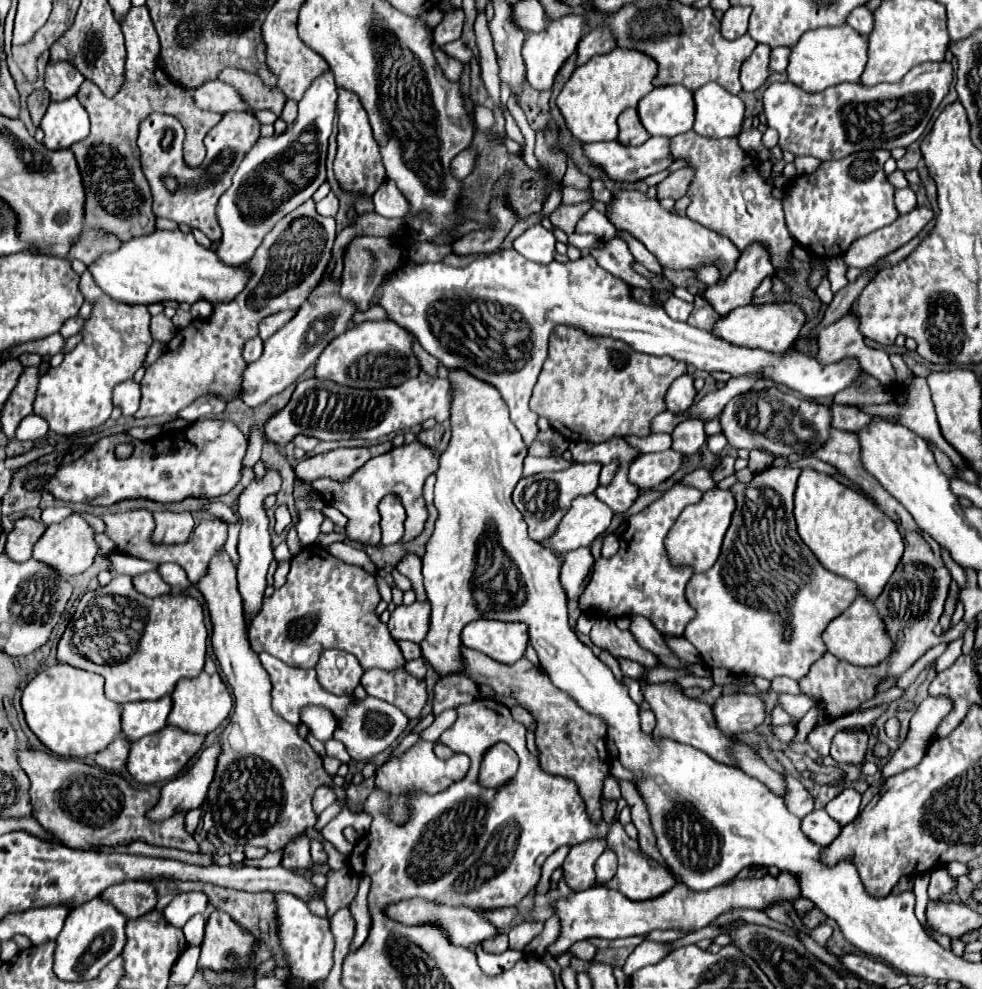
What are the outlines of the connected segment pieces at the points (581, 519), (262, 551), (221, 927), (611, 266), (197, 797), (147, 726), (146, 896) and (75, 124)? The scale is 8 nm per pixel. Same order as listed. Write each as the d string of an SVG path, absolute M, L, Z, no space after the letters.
M595 494L579 496L559 522L553 536L539 540L539 544L551 548L555 554L567 554L575 548L591 546L591 542L611 526L611 518L611 508L597 500Z
M267 468L263 478L253 478L247 488L239 496L239 514L243 520L241 536L239 536L239 568L237 568L237 580L239 580L239 592L243 596L245 604L245 616L251 618L259 612L263 592L265 592L265 576L269 562L273 560L273 548L271 548L271 534L269 534L269 518L265 510L265 498L271 494L277 494L281 490L281 474L275 468Z
M215 910L205 924L205 938L201 942L199 968L211 968L215 972L245 966L251 954L255 936L243 930L227 916L227 912Z
M621 238L603 242L601 248L591 248L591 256L595 256L595 260L601 268L605 268L613 276L625 280L627 284L631 284L635 288L649 288L649 282L633 270L635 258L631 256L627 244Z
M219 744L205 748L191 770L187 770L185 774L167 782L161 788L161 796L157 804L147 812L147 818L151 822L157 822L167 820L177 812L189 812L193 808L199 808L207 794L209 782L213 780L217 756Z
M165 696L151 702L127 702L121 710L121 732L129 742L135 742L147 734L159 732L167 724L171 698Z
M119 882L107 888L99 898L113 904L125 918L139 918L155 908L157 894L147 882Z
M73 96L65 102L51 102L41 120L41 128L45 132L43 144L49 150L65 150L89 136L89 118L85 108Z

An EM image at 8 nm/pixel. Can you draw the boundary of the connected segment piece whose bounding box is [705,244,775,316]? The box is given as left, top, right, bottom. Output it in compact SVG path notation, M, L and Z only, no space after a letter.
M751 244L751 248L741 252L737 268L731 272L731 276L707 288L705 300L719 312L719 316L725 316L733 308L751 304L753 290L763 278L771 276L771 272L775 272L775 266L771 264L767 246Z

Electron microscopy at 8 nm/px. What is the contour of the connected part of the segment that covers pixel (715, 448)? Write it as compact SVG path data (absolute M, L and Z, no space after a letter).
M723 434L707 436L707 446L709 446L709 450L711 450L713 454L719 454L719 452L725 448L725 444L727 444L727 440L725 440Z

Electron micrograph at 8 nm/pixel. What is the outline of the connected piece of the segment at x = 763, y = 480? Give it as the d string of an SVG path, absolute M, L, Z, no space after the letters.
M765 468L757 474L753 474L753 480L749 484L741 484L741 482L735 482L731 486L731 492L735 496L735 512L733 512L733 518L731 518L731 524L727 528L727 534L723 538L723 546L721 546L721 554L717 558L717 562L713 564L713 568L709 568L707 572L703 574L693 574L689 584L687 584L687 602L695 608L695 620L691 620L691 624L687 624L685 628L685 638L699 650L701 654L701 660L703 664L709 668L709 670L715 670L715 668L725 668L729 670L731 674L735 676L745 676L745 674L755 674L755 676L761 676L761 678L767 678L767 680L773 680L775 676L787 676L787 678L793 678L793 680L799 680L803 678L811 664L815 660L819 660L823 654L825 654L825 644L821 642L821 632L825 630L825 626L837 618L857 596L857 586L837 574L831 574L827 572L819 562L817 558L813 556L813 552L803 544L803 540L799 538L797 534L797 528L795 528L795 518L793 518L793 492L795 492L795 486L797 486L797 478L801 474L801 468Z

